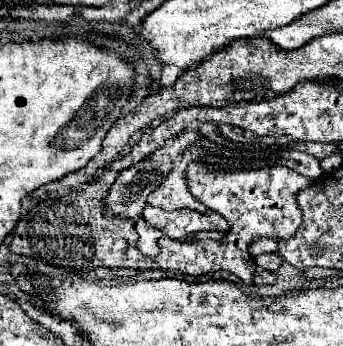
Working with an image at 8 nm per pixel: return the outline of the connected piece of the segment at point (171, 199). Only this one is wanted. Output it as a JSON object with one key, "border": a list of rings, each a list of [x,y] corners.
{"border":[[[166,178],[162,186],[158,186],[150,196],[148,204],[160,210],[180,210],[180,208],[200,208],[200,202],[194,200],[188,192],[186,178]]]}

